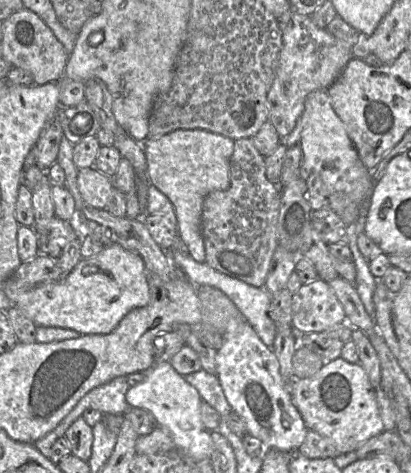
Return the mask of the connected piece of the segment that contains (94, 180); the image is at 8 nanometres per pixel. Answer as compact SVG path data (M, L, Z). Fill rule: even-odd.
M95 167L78 170L79 192L87 205L105 209L114 188L113 180Z

